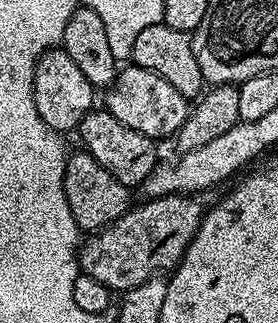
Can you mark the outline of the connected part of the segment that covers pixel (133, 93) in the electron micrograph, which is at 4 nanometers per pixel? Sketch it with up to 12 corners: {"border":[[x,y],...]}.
{"border":[[127,63],[105,89],[105,111],[155,142],[174,138],[187,97]]}

